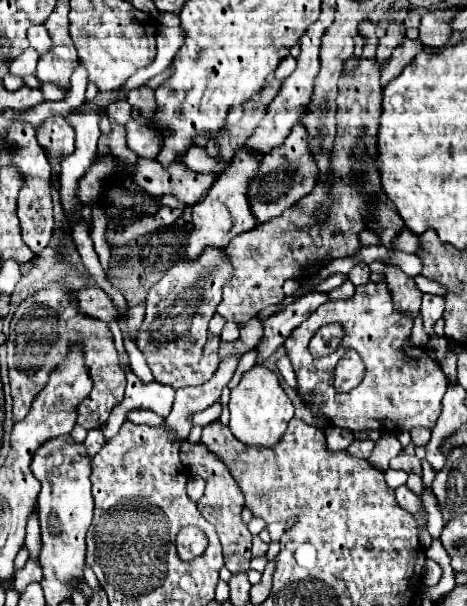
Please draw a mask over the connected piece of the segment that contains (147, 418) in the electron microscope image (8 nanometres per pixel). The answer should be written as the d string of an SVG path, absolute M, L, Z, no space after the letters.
M131 411L129 413L129 419L133 421L133 423L143 423L143 425L151 425L151 427L163 427L163 419L157 415L157 413L153 413L153 411Z

